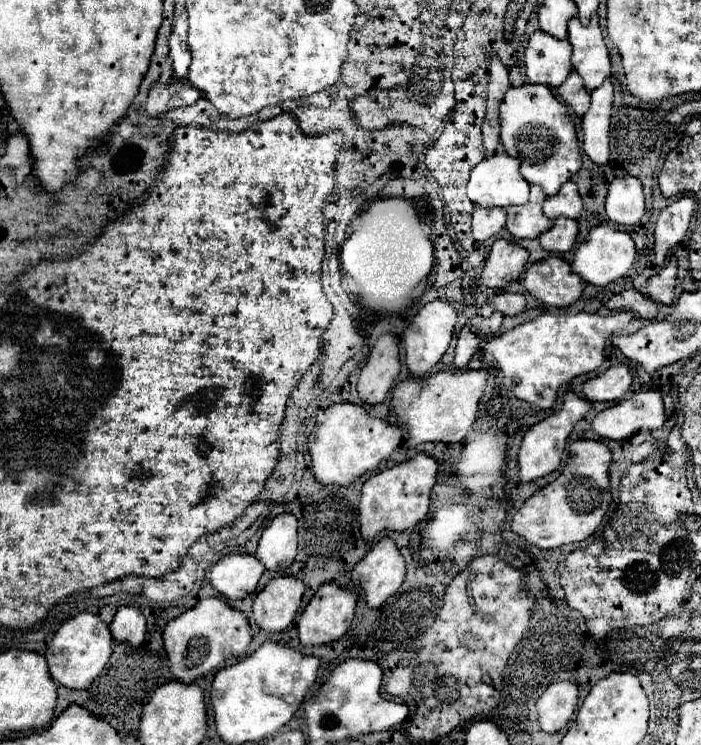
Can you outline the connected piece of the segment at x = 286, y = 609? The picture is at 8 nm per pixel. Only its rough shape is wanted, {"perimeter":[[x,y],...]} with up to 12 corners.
{"perimeter":[[295,576],[269,580],[253,600],[267,632],[295,620],[305,586]]}

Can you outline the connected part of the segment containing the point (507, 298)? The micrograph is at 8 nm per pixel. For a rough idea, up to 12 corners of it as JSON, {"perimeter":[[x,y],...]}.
{"perimeter":[[495,294],[489,298],[493,310],[515,316],[523,312],[523,294]]}

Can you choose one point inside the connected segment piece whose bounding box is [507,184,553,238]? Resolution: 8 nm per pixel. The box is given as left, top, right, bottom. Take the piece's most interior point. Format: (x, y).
(526, 221)

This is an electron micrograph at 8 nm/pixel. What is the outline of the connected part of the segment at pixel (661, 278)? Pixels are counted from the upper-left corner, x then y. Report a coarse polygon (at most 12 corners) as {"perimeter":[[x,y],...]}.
{"perimeter":[[671,256],[657,276],[649,278],[647,294],[661,304],[673,302],[677,259]]}

